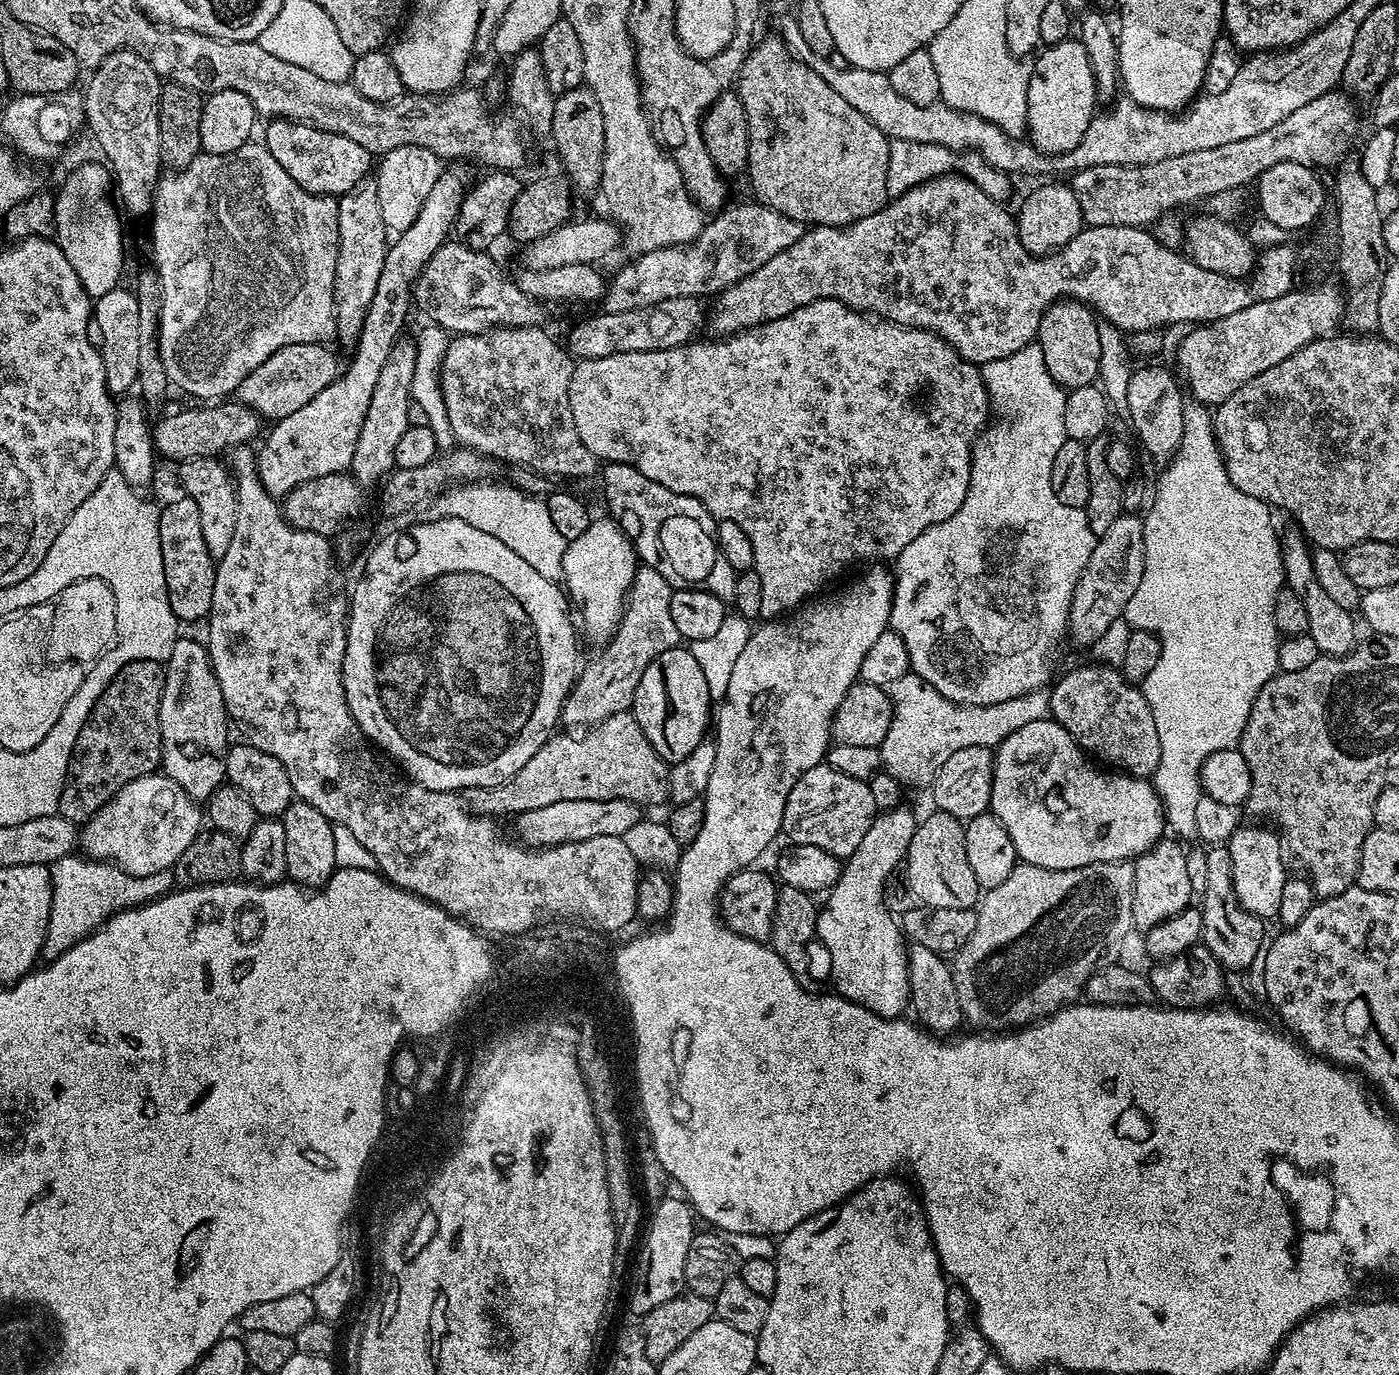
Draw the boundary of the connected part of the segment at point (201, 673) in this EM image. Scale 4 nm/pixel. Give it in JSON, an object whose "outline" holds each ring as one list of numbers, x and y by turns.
{"outline":[[177,638,174,650,170,650,170,658,164,664,164,689,160,699,160,735,172,744,185,744,188,748,197,748,200,752,212,752,219,742,220,736,216,728,229,727,228,711,222,698,222,686,218,686,218,678,212,669,212,659,208,657,208,649,196,640]]}

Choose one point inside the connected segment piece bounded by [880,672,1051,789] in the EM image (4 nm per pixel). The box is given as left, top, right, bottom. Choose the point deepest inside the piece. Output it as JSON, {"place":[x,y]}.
{"place":[926,729]}

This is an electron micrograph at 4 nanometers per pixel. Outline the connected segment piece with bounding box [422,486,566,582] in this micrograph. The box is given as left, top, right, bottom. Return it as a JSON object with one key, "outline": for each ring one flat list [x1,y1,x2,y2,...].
{"outline":[[453,486,440,493,435,500,423,505,423,515,429,520,442,520,445,516,470,522,485,534,498,538,518,558,523,558,529,566,534,566,542,578,560,582,564,579,562,560,566,542,550,518,547,503,539,495,527,494,515,486,509,488,484,488,488,486]]}

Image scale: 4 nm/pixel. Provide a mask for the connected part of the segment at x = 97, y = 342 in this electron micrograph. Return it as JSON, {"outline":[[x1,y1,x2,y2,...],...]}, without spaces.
{"outline":[[115,286,97,297,87,327,89,339,103,359,108,391,120,396,135,387,139,372,139,304,135,293,128,290,124,286]]}

